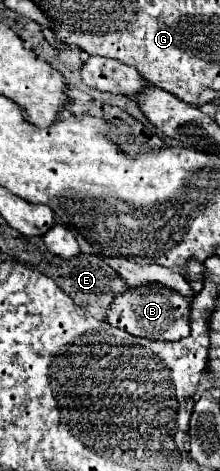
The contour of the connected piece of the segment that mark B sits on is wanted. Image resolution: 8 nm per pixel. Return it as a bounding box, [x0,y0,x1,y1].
[108,285,190,341]

